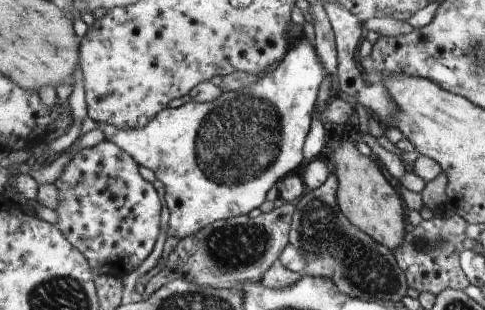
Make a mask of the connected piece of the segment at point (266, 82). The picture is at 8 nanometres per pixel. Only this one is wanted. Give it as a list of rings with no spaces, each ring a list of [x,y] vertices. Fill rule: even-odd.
[[[298,39],[296,43],[292,44],[292,47],[288,50],[287,56],[277,64],[273,69],[270,69],[264,75],[261,76],[256,83],[251,87],[244,88],[237,92],[223,93],[218,99],[211,102],[194,102],[192,99],[190,102],[182,104],[179,108],[168,108],[160,112],[146,127],[143,128],[130,128],[127,130],[121,130],[110,124],[100,124],[99,128],[104,131],[106,139],[116,142],[124,151],[132,154],[135,160],[140,165],[145,166],[153,171],[156,178],[160,180],[166,191],[166,203],[168,209],[170,209],[170,220],[168,222],[168,231],[166,231],[168,237],[176,236],[180,239],[185,238],[187,235],[192,235],[197,231],[200,231],[203,227],[210,225],[212,222],[218,220],[225,220],[233,218],[234,216],[241,216],[250,213],[252,209],[256,207],[260,208],[268,197],[268,191],[272,187],[278,186],[280,179],[284,179],[287,175],[294,174],[295,170],[300,165],[305,164],[307,161],[304,158],[304,143],[308,139],[308,133],[310,133],[310,123],[312,123],[312,113],[316,109],[316,101],[318,101],[318,91],[320,91],[320,85],[322,85],[322,79],[326,75],[325,67],[320,61],[320,57],[315,47],[312,47],[306,39],[300,41]]]

